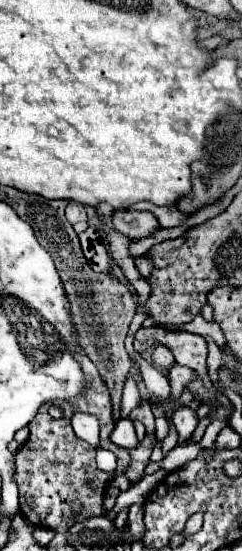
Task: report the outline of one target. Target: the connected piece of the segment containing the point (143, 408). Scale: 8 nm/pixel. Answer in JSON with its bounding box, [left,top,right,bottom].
[129,397,155,435]

